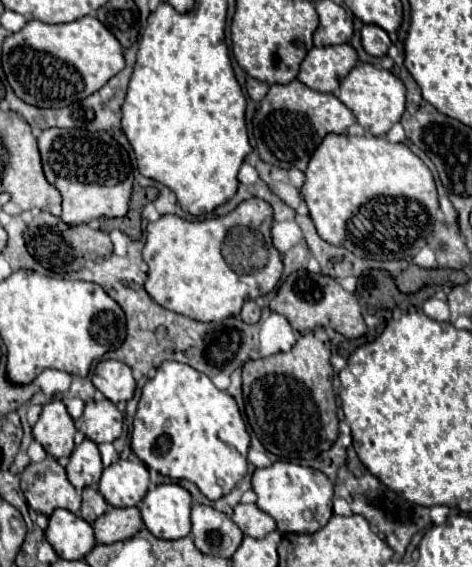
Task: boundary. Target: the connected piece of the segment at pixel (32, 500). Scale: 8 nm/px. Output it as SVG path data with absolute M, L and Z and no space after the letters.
M46 457L40 463L30 463L20 477L22 493L28 505L46 517L62 507L72 513L80 509L80 495L66 477L66 469L54 459Z

